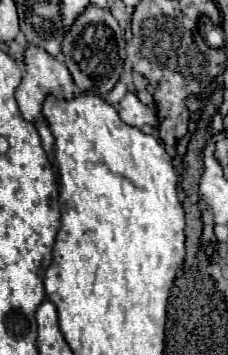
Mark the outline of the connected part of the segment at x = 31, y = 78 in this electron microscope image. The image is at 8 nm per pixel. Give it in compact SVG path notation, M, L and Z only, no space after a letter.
M27 45L25 51L23 51L23 61L25 61L25 75L23 75L23 81L21 85L17 87L17 105L23 113L23 117L27 121L35 121L35 119L43 119L43 113L41 113L41 107L43 107L43 99L51 93L51 95L57 95L61 99L71 99L73 97L73 91L75 91L75 83L73 83L73 77L69 73L69 69L65 67L63 61L59 61L57 57L49 55L45 49L41 47L35 47L35 45Z

